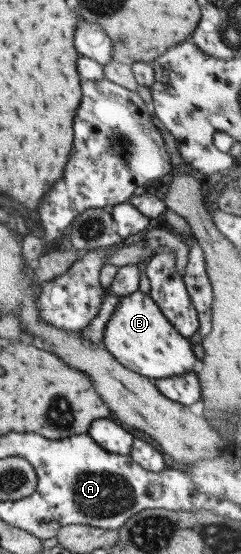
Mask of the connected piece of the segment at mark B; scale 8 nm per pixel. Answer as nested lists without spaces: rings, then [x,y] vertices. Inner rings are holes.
[[[138,290],[116,299],[103,329],[101,346],[127,370],[150,380],[185,374],[198,368],[199,361],[187,339],[171,326],[148,293]]]

